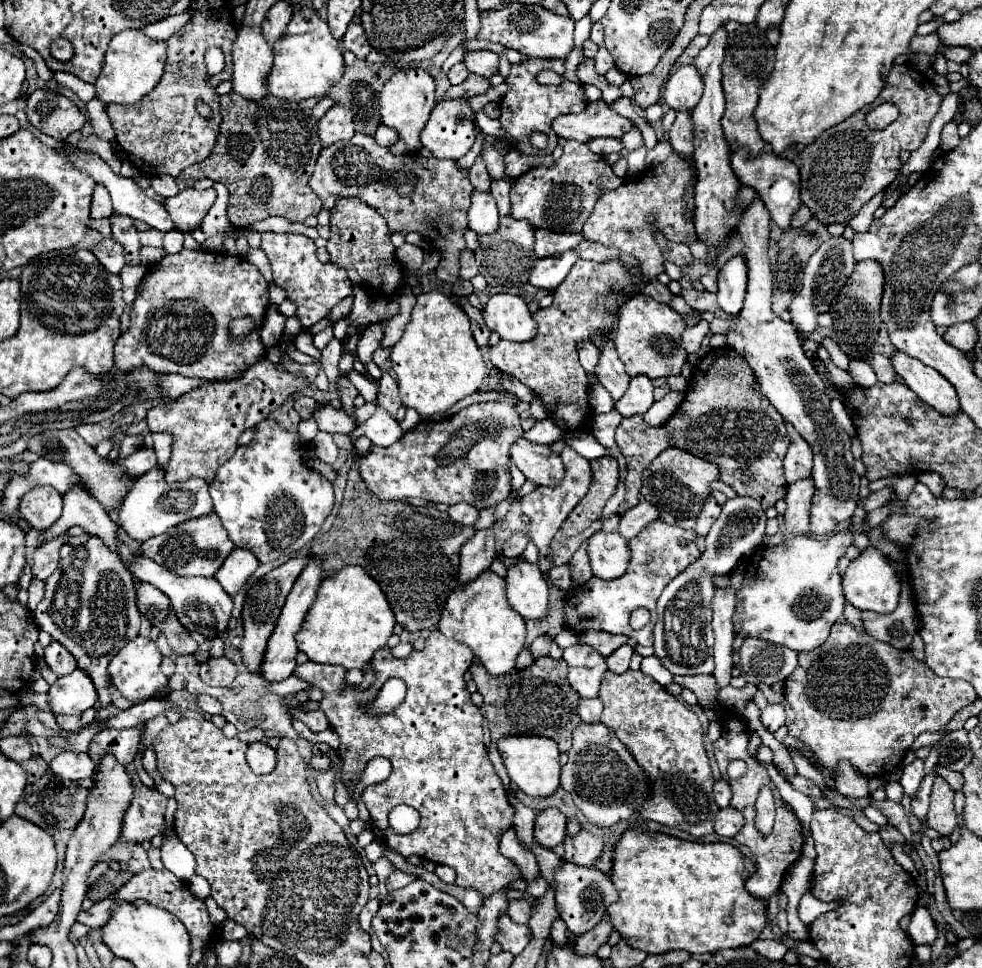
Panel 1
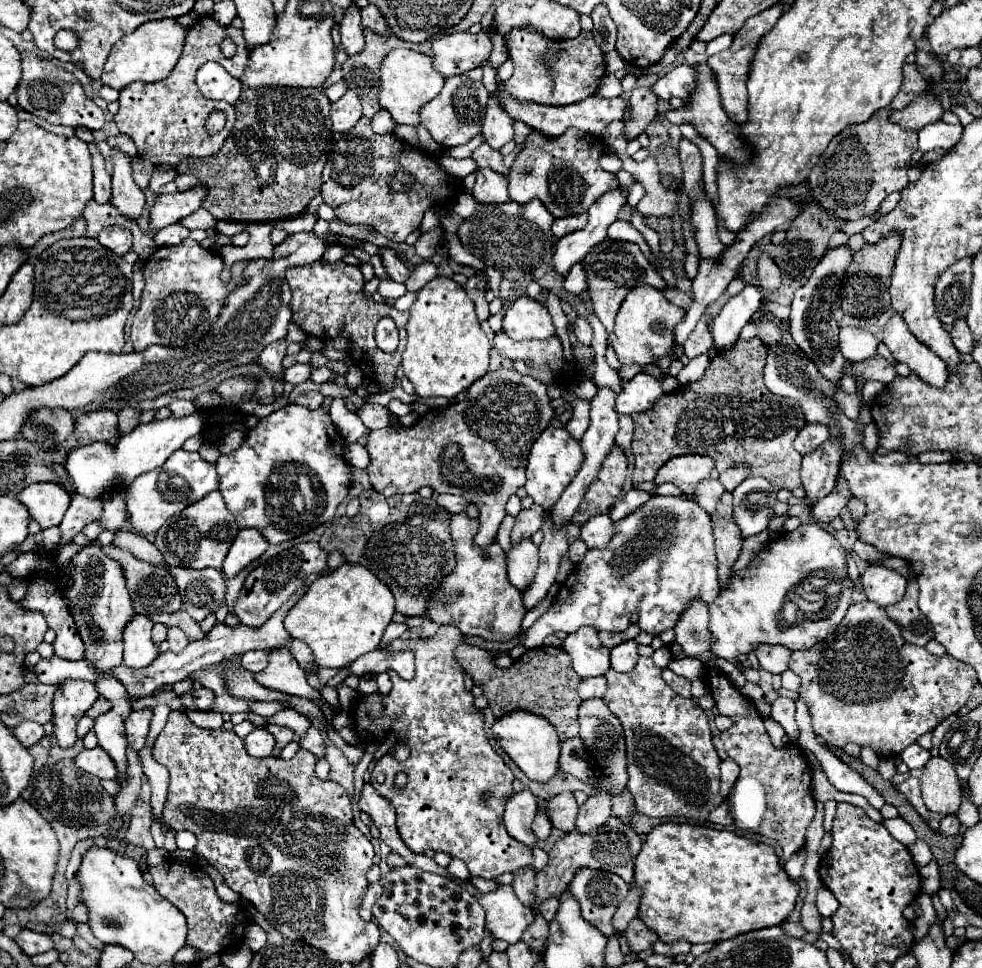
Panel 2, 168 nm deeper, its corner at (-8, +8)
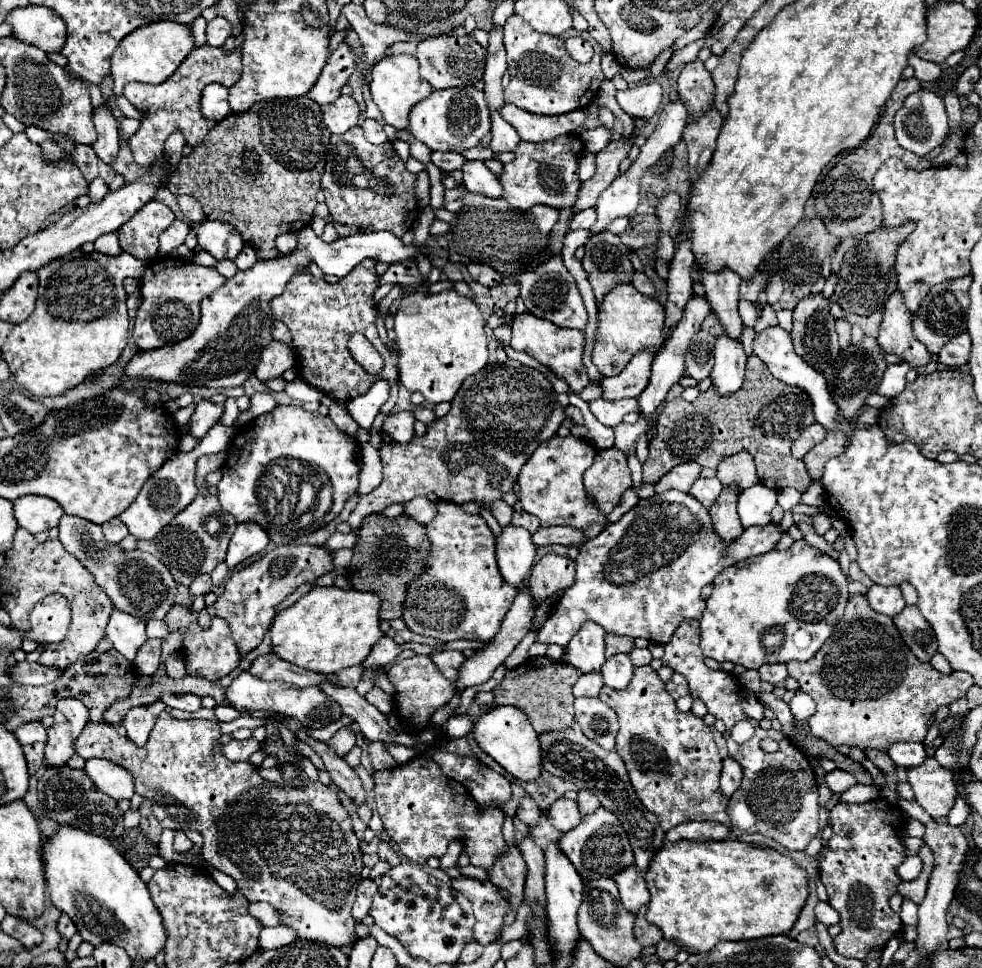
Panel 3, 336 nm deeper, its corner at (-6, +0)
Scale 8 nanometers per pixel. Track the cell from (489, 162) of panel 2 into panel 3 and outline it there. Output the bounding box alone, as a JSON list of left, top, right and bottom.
[431,152,463,172]

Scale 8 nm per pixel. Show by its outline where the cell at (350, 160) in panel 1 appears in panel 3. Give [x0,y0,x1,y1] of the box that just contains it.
[321,126,417,238]

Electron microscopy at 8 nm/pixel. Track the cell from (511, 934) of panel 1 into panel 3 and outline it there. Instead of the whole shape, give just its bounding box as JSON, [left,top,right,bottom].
[451,876,509,946]

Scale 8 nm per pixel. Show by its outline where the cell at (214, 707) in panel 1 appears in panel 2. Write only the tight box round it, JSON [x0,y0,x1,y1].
[193,688,217,710]

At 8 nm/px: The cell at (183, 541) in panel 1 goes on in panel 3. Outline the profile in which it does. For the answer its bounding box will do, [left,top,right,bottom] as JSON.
[155,494,235,586]

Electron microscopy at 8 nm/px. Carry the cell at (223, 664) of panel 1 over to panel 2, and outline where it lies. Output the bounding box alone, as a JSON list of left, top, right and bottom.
[241,650,267,672]

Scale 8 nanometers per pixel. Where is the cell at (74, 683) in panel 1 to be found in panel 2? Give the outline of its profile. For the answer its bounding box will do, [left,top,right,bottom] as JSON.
[53,680,99,748]

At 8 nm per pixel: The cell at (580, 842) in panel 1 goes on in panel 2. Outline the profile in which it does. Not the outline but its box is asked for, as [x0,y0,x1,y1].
[577,792,611,832]

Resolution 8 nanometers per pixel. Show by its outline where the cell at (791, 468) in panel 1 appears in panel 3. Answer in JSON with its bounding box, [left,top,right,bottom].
[793,424,827,458]

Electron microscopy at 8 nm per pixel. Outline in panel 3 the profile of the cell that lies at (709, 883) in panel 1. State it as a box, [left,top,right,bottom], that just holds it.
[645,840,809,952]

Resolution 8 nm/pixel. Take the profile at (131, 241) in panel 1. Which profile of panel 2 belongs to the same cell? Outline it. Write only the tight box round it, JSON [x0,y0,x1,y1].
[111,150,145,220]

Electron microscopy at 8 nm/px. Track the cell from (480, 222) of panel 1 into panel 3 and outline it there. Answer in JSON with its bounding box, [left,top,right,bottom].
[461,160,503,198]

